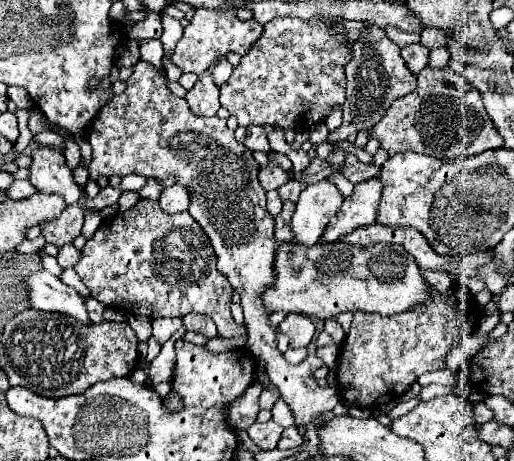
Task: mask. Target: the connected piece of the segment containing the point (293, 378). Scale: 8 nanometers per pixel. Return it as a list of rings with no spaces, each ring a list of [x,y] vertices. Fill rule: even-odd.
[[[139,61],[127,81],[127,91],[115,95],[109,105],[101,109],[87,133],[93,147],[93,161],[89,165],[93,179],[101,175],[125,177],[129,173],[157,179],[177,175],[179,183],[189,189],[189,213],[207,233],[217,253],[217,269],[241,295],[249,337],[245,349],[267,363],[267,375],[281,391],[297,427],[309,427],[313,423],[315,429],[319,429],[325,425],[321,415],[331,411],[337,403],[335,399],[339,399],[335,387],[319,387],[311,377],[313,371],[325,363],[311,353],[301,365],[289,365],[277,349],[277,327],[269,323],[269,311],[259,299],[261,293],[273,285],[273,257],[279,245],[273,237],[275,219],[265,207],[265,189],[257,179],[259,165],[251,151],[237,143],[233,131],[225,125],[225,119],[193,115],[187,101],[167,89],[159,71],[153,65]]]

